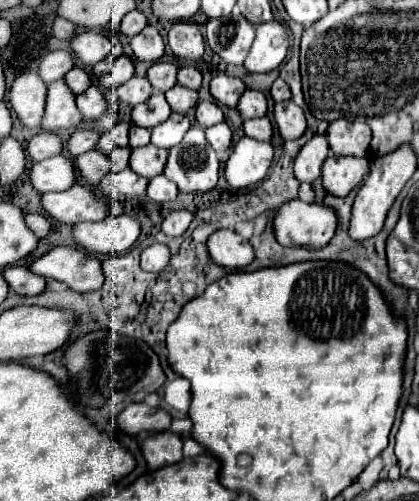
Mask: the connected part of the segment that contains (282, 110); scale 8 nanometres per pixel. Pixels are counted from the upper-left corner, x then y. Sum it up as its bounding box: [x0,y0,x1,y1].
[274,99,306,141]

